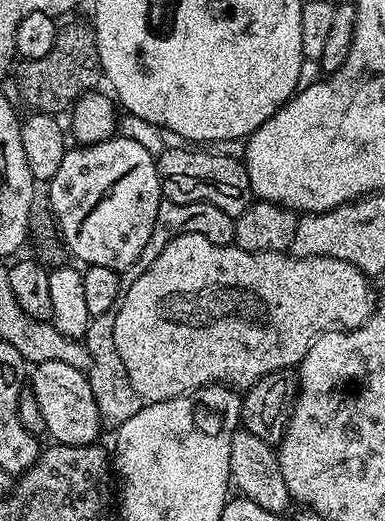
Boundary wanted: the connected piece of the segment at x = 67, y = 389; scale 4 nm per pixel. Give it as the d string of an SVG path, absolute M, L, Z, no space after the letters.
M39 363L33 365L27 377L28 388L35 391L35 399L47 422L46 434L59 445L91 445L103 432L99 407L91 395L88 376L71 363Z

